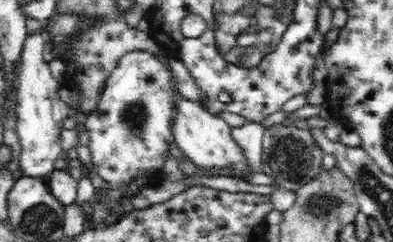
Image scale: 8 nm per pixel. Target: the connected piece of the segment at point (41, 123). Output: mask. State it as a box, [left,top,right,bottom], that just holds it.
[16,31,72,178]

